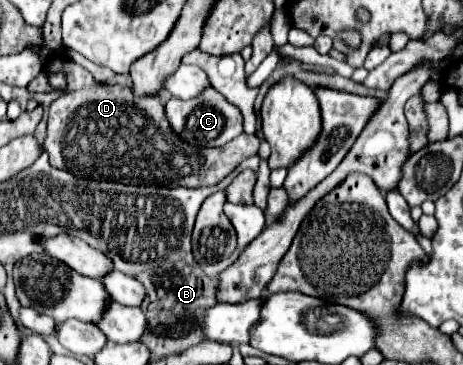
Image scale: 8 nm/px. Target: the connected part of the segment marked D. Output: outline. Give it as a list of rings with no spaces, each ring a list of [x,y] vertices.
[[[76,63],[42,67],[38,77],[28,83],[28,91],[56,91],[48,81],[54,71],[64,73],[66,95],[50,105],[44,149],[50,155],[50,165],[58,169],[66,169],[78,177],[136,185],[204,187],[216,185],[230,175],[240,161],[258,153],[258,137],[246,133],[222,145],[222,149],[194,149],[194,145],[186,145],[170,129],[160,97],[134,97],[132,89],[126,85],[102,85],[94,81],[86,69],[78,71]]]

